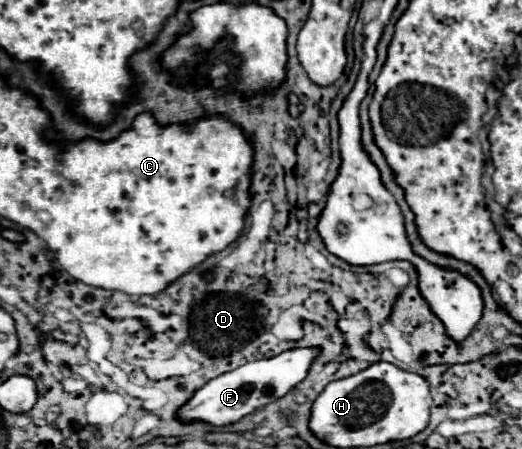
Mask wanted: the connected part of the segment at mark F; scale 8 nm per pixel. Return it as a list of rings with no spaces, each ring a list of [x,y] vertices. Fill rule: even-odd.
[[[296,347],[296,349],[282,351],[280,355],[270,357],[270,359],[246,363],[234,371],[228,371],[228,373],[208,381],[178,411],[178,417],[182,421],[206,421],[206,423],[212,423],[216,427],[236,423],[244,415],[284,397],[290,389],[294,389],[308,375],[308,369],[318,355],[320,355],[318,347]]]

